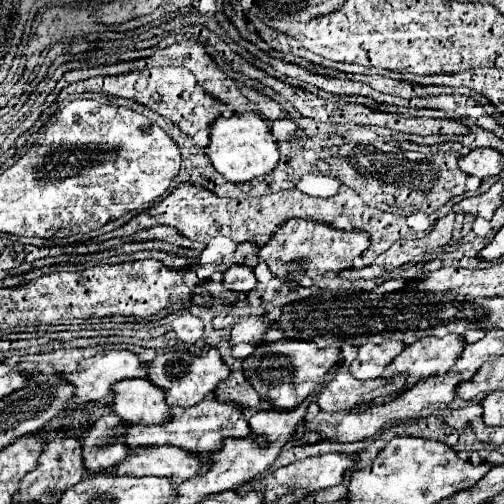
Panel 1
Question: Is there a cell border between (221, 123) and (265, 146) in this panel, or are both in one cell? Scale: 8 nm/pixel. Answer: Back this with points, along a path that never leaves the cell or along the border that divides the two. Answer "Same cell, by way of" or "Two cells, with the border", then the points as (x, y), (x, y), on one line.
Same cell, by way of (244, 136)

